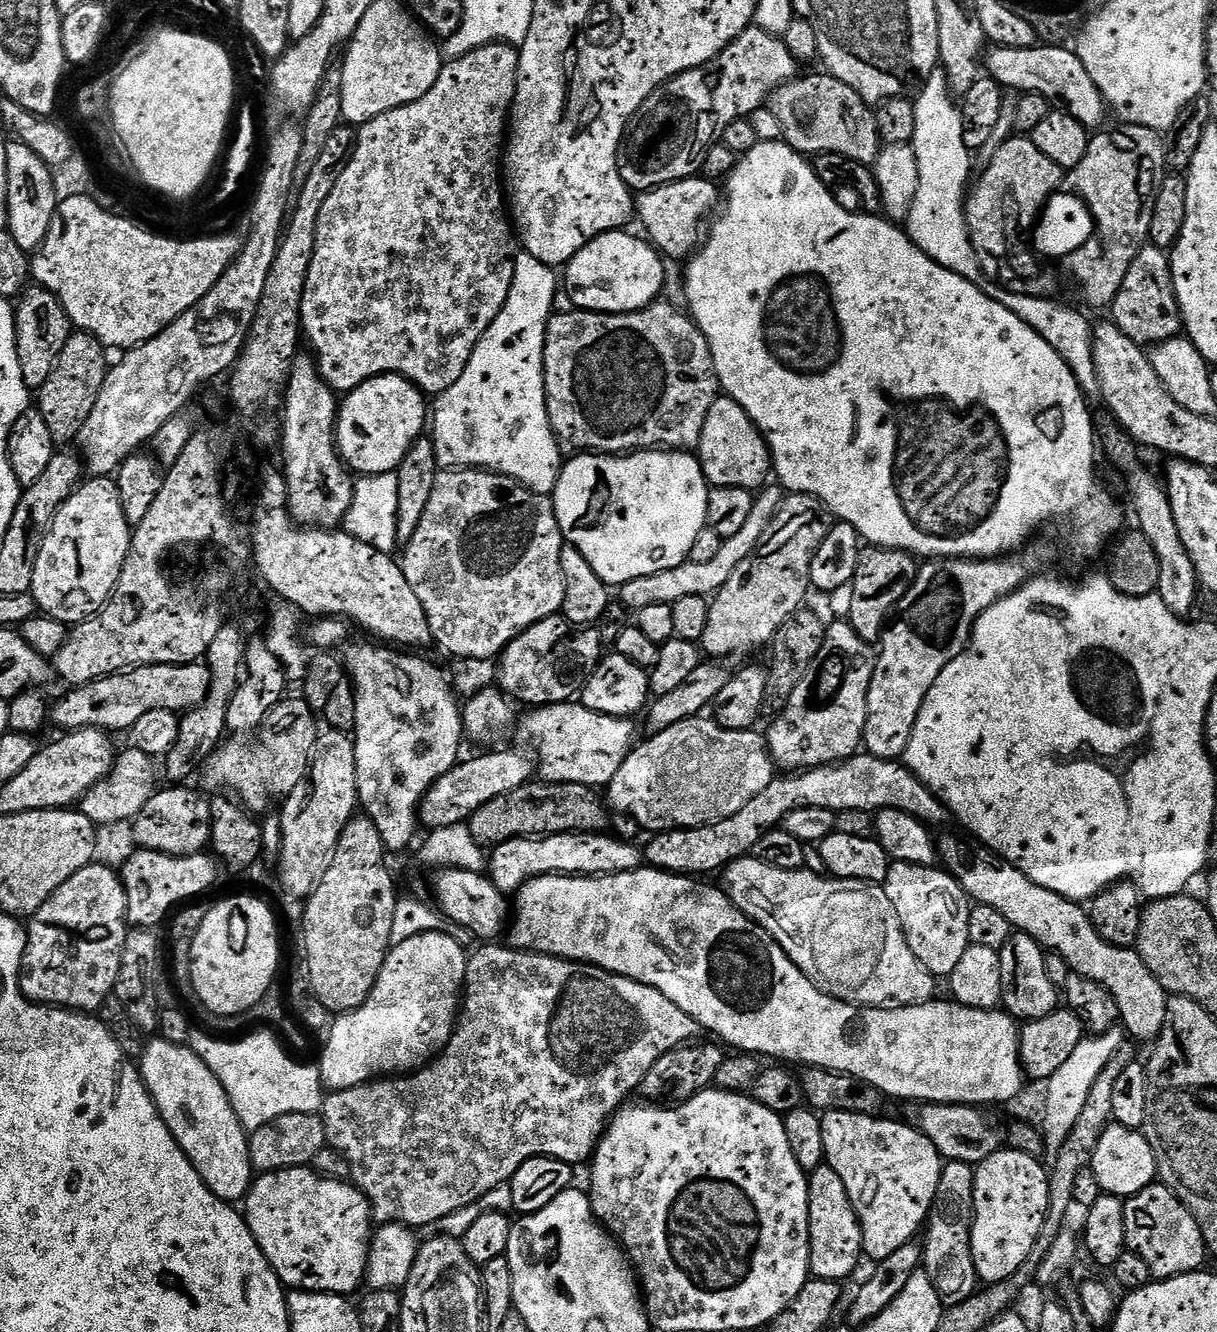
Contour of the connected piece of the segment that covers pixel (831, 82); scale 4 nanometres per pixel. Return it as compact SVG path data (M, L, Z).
M831 74L823 75L801 75L772 93L770 109L781 123L783 143L808 158L840 155L871 165L882 147L873 105L846 86L846 82Z

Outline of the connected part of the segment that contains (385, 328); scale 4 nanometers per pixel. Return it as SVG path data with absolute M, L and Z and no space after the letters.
M487 44L457 60L448 60L441 67L440 79L422 98L378 118L359 125L356 147L342 170L330 198L322 202L322 214L318 214L316 249L306 278L304 297L300 307L300 323L303 335L312 343L311 351L318 361L320 375L337 394L353 392L362 382L375 376L405 376L425 394L439 394L450 390L467 370L474 350L480 346L488 327L502 310L510 294L514 278L518 236L506 207L506 192L502 187L502 149L506 144L506 129L510 124L512 104L516 100L516 83L520 53L510 44Z

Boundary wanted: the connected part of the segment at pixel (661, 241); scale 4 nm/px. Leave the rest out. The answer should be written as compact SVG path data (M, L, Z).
M703 178L679 180L673 184L664 184L650 192L641 192L634 200L634 216L645 228L647 239L665 257L673 256L681 262L687 261L701 247L700 223L712 212L716 204L717 185Z

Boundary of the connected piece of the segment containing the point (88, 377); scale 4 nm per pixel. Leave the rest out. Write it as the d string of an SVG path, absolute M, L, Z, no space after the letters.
M73 331L55 370L38 389L38 411L42 418L46 418L46 426L50 426L53 444L71 445L68 443L71 440L73 443L86 426L86 418L90 418L90 410L94 410L94 402L98 402L98 394L102 394L102 386L108 377L110 360L104 357L104 352L106 353L105 345L96 337L88 332Z

